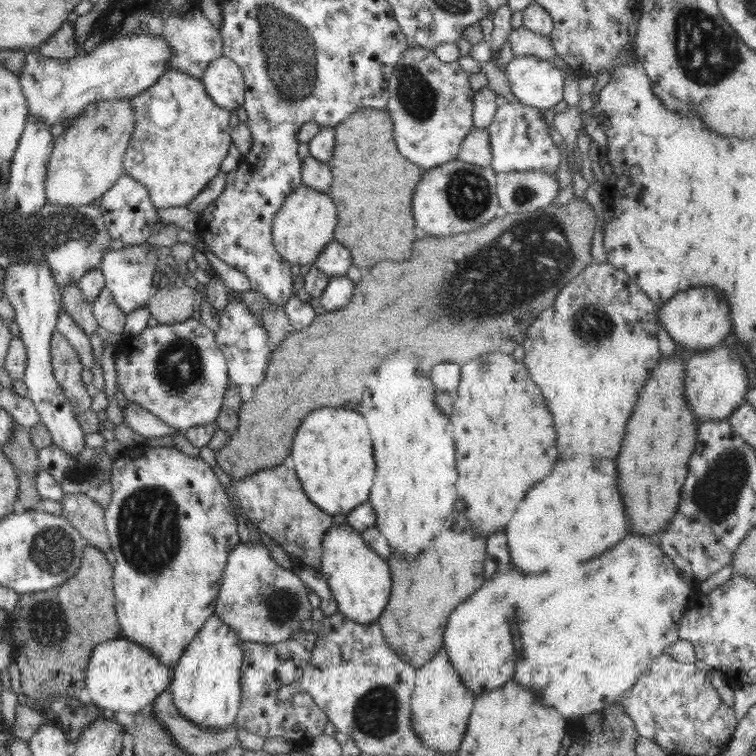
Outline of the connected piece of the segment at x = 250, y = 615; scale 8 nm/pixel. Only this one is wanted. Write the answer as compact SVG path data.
M239 542L227 558L213 613L236 631L242 641L278 644L294 638L303 631L304 622L312 620L314 609L309 595L302 577L280 567L264 545Z

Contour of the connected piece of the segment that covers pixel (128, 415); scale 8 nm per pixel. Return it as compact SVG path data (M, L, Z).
M127 402L126 409L122 412L124 424L128 425L136 434L140 434L146 440L174 436L175 432L178 431L134 402Z

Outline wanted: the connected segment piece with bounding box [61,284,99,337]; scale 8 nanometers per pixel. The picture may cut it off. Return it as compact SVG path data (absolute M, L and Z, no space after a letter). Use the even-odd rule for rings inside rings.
M77 284L62 286L63 309L74 319L74 322L90 337L96 333L99 324L93 315L93 306L84 298Z

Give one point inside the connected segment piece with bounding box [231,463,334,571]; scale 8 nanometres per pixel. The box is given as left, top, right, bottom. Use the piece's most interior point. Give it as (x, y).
(273, 499)

